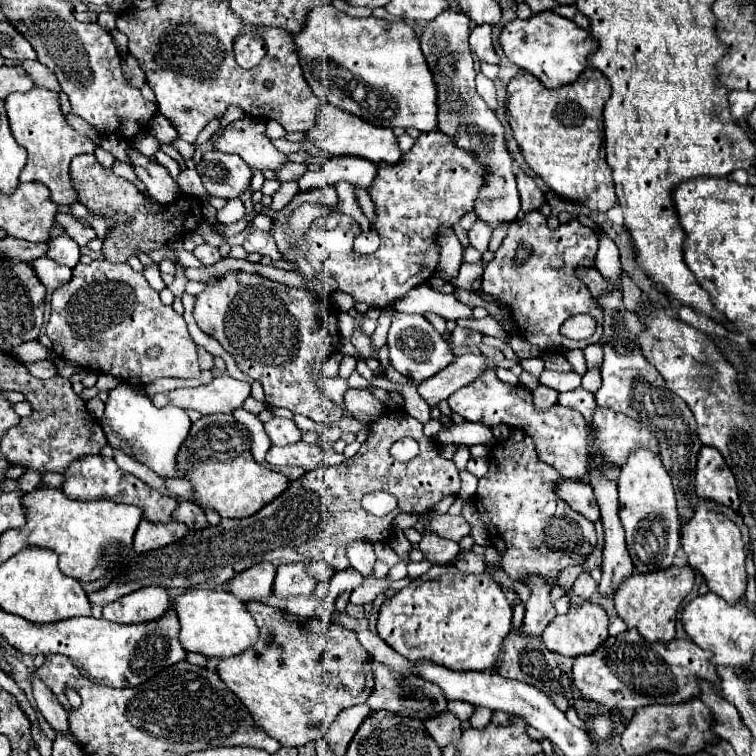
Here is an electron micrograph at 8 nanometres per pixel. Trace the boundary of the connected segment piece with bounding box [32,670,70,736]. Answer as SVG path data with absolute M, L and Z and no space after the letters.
M36 670L32 672L32 690L34 690L34 700L36 700L36 704L38 704L38 710L40 710L42 716L50 722L50 726L52 726L56 732L66 732L66 734L70 736L70 732L68 732L68 716L66 716L66 710L58 704L56 696L54 696L52 690L42 682L42 678L38 676Z

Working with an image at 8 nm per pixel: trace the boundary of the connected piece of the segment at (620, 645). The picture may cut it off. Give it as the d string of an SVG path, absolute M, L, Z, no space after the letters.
M626 630L620 636L608 636L606 642L602 642L602 646L598 646L598 650L594 650L594 654L578 656L574 660L574 666L572 666L572 684L578 692L578 696L584 702L596 702L596 704L602 704L610 710L620 710L620 708L636 710L636 708L650 706L650 704L686 702L690 698L700 696L700 688L696 682L698 676L720 686L718 676L716 676L716 668L710 666L710 654L706 654L704 650L698 650L698 646L694 646L694 642L690 642L690 640L646 642L636 630Z

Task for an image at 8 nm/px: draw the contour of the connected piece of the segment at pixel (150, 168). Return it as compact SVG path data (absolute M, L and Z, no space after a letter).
M134 146L128 148L128 156L136 168L136 174L138 178L146 184L148 188L148 194L160 202L162 206L168 206L172 204L178 194L180 194L180 188L178 184L170 178L168 170L164 166L160 166L158 162L150 162L146 156L142 156Z

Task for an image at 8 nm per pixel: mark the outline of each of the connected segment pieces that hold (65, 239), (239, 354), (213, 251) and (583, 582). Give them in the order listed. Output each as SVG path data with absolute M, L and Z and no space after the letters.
M58 236L58 238L52 238L48 242L48 256L54 258L56 262L60 264L66 264L70 268L74 268L78 262L80 262L80 248L78 244L70 238L70 236Z
M226 272L206 282L206 290L196 296L194 318L198 328L208 336L216 338L234 358L242 372L252 376L264 386L266 402L276 408L288 408L294 414L312 418L331 426L343 416L337 406L316 386L316 376L322 374L322 358L330 356L340 348L340 334L336 328L336 310L326 308L312 292L304 288L290 288L286 284L268 280L260 274L248 272Z
M200 244L200 246L196 246L196 248L194 248L194 256L196 256L202 264L206 264L206 266L216 264L216 262L222 258L220 252L218 252L218 248L214 248L214 246L210 246L210 244Z
M584 570L584 572L578 576L578 580L574 582L572 590L574 590L580 598L590 598L590 596L592 596L592 592L596 590L596 582L592 580L592 576L590 576L588 570Z

